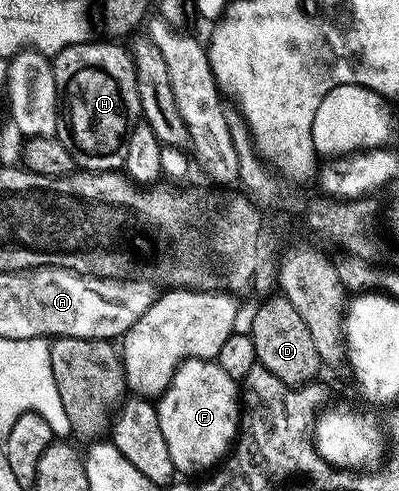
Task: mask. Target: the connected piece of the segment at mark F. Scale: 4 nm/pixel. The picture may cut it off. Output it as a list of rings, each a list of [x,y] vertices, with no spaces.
[[[188,359],[177,366],[167,389],[156,400],[159,429],[163,429],[163,441],[171,452],[171,461],[178,473],[193,475],[196,471],[208,472],[216,468],[229,454],[239,430],[241,404],[239,402],[238,380],[227,377],[223,369],[212,359]]]

